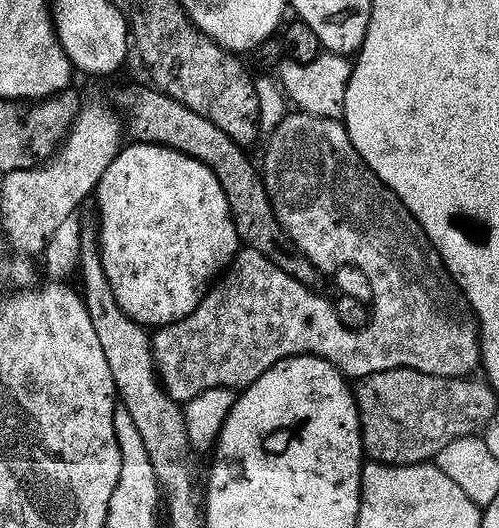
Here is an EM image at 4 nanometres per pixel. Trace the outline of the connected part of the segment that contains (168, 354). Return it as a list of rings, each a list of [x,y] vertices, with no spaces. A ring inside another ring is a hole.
[[[295,109],[284,115],[283,120],[271,130],[266,138],[267,148],[263,151],[261,174],[265,189],[269,193],[269,201],[277,213],[277,221],[281,221],[283,226],[283,232],[290,237],[293,245],[297,245],[297,249],[301,253],[305,253],[305,257],[309,257],[311,264],[321,273],[334,273],[338,267],[361,269],[361,273],[365,273],[365,277],[369,277],[371,282],[371,302],[369,304],[371,320],[368,320],[365,327],[356,331],[341,325],[330,298],[327,300],[325,296],[318,295],[318,290],[306,287],[301,281],[289,277],[289,273],[285,273],[285,269],[273,265],[273,261],[269,261],[261,253],[250,249],[240,249],[236,251],[227,270],[218,276],[214,286],[204,294],[197,309],[193,309],[193,313],[189,313],[183,319],[178,319],[175,323],[166,323],[151,335],[151,352],[153,353],[155,370],[159,373],[159,382],[167,390],[167,396],[182,405],[193,397],[197,397],[197,393],[205,393],[205,389],[213,389],[214,387],[242,389],[248,387],[253,381],[257,381],[257,377],[261,377],[261,373],[265,373],[265,369],[277,365],[277,361],[287,359],[290,355],[320,355],[323,360],[330,361],[333,366],[338,368],[344,378],[351,381],[358,381],[368,376],[369,373],[384,372],[385,369],[393,368],[411,368],[417,372],[451,378],[464,378],[472,374],[474,372],[472,370],[474,368],[476,370],[481,361],[479,349],[481,332],[474,312],[466,307],[462,291],[456,286],[455,280],[441,261],[437,249],[429,241],[429,237],[423,232],[421,225],[413,217],[413,213],[409,213],[409,209],[405,209],[405,205],[399,200],[397,193],[393,193],[393,189],[389,189],[389,185],[385,185],[385,181],[381,181],[381,177],[377,177],[377,173],[373,173],[373,169],[369,169],[369,165],[365,165],[361,153],[357,153],[357,149],[353,149],[353,141],[349,141],[349,133],[342,122],[329,117],[317,117]]]

